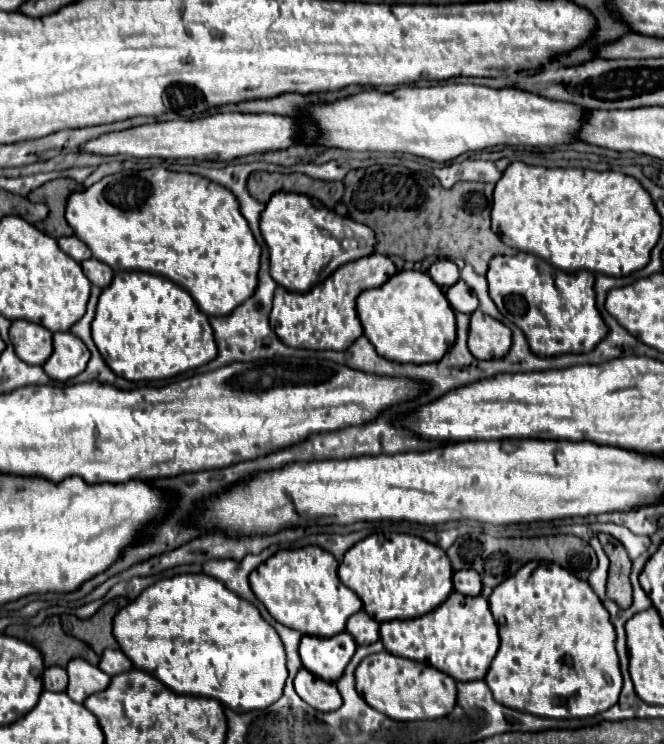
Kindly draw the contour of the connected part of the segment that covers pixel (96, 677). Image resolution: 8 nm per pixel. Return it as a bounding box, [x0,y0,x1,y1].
[66,658,110,704]

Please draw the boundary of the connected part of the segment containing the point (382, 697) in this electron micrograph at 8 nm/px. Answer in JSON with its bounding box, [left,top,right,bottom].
[354,650,456,720]

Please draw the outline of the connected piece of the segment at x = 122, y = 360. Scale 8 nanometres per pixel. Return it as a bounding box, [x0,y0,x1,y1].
[92,272,216,380]

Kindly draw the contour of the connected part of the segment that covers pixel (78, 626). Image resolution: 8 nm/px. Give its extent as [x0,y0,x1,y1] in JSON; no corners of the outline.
[64,602,118,656]

